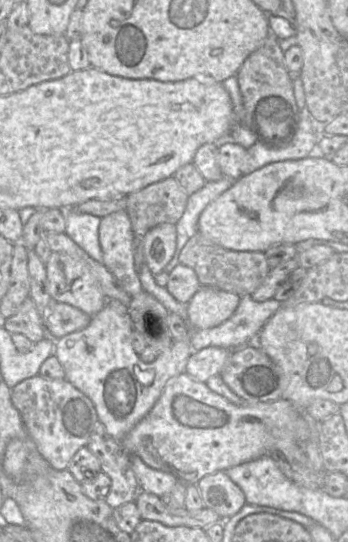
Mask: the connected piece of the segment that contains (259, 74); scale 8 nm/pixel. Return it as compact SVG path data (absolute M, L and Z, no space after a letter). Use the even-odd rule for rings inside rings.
M271 33L263 44L245 59L236 76L244 107L244 126L255 135L257 142L265 147L273 150L285 148L298 128L300 110L294 97L293 75L285 67L284 52L279 46L279 40Z

